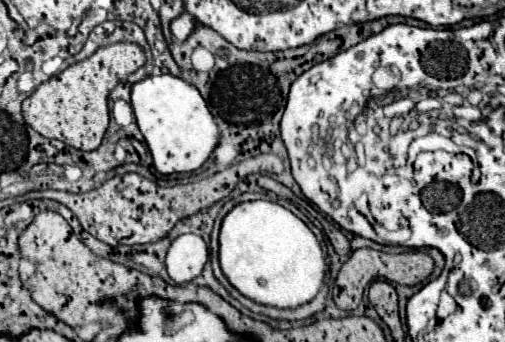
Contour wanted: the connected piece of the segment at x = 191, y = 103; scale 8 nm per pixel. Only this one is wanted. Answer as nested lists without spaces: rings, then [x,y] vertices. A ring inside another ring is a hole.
[[[172,74],[146,76],[132,86],[132,110],[160,174],[198,170],[218,144],[218,126],[200,92]]]

